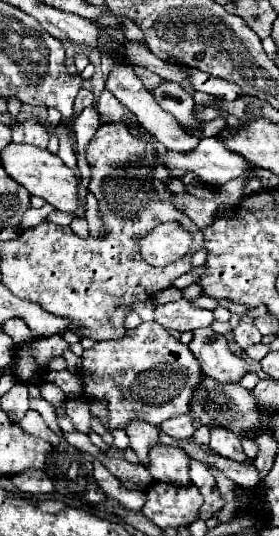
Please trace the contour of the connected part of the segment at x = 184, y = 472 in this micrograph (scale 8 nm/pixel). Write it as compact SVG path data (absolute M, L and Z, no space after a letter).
M156 444L150 450L150 474L154 480L160 482L174 482L174 484L186 484L190 486L190 458L180 448L170 448L164 444Z

